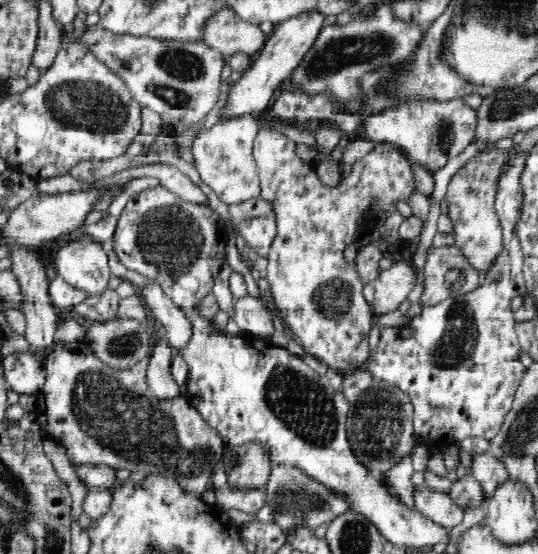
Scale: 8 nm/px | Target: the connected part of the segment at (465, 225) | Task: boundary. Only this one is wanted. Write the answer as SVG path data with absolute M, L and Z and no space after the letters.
M493 145L481 147L475 157L467 162L453 178L444 197L449 201L449 213L453 224L454 245L466 257L470 265L478 270L478 276L484 278L493 262L504 248L502 227L494 208L498 180L503 165L510 160L507 149L497 149Z

